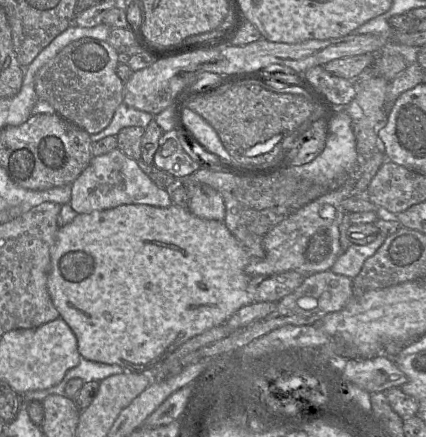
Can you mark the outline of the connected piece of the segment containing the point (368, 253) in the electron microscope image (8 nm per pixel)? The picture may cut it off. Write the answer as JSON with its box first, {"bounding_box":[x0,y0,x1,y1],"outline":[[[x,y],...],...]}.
{"bounding_box":[331,234,389,278],"outline":[[[379,234],[378,237],[365,245],[350,244],[339,255],[331,270],[334,273],[355,278],[361,271],[364,262],[374,255],[389,235]]]}

